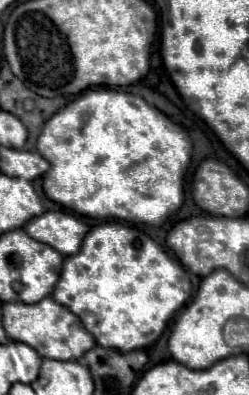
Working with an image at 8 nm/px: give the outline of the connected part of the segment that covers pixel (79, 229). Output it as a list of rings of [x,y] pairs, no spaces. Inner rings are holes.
[[[46,211],[40,217],[34,217],[24,227],[30,237],[58,249],[62,255],[78,253],[82,245],[82,237],[88,233],[88,225],[84,225],[78,217],[64,211]]]

